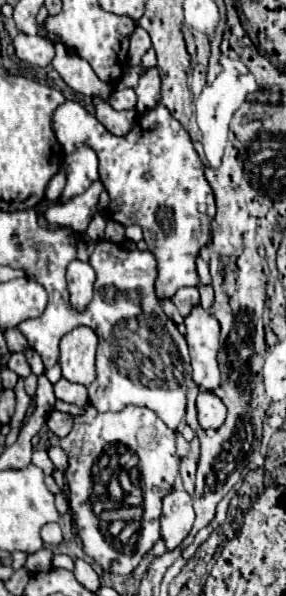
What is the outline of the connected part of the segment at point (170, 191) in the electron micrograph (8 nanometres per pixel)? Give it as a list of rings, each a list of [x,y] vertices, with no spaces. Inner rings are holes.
[[[67,100],[53,114],[53,130],[65,152],[73,150],[77,144],[85,144],[97,154],[99,178],[107,194],[115,196],[107,216],[123,226],[139,224],[143,228],[147,248],[157,258],[157,298],[173,298],[179,288],[197,286],[199,276],[195,260],[201,248],[211,242],[215,198],[203,174],[205,166],[199,160],[187,130],[169,114],[169,110],[157,106],[139,116],[125,136],[115,136],[79,102]],[[143,172],[151,172],[151,180],[143,180]]]

